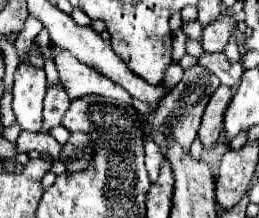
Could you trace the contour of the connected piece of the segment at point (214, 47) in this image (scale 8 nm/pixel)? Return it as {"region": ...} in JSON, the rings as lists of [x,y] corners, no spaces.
{"region":[[[220,16],[216,22],[204,28],[202,48],[210,54],[222,52],[230,40],[230,34],[234,34],[236,30],[238,30],[238,20],[234,20],[232,16]]]}

